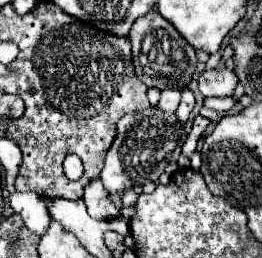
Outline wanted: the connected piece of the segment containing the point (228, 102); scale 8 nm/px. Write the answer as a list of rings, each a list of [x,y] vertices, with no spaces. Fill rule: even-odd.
[[[227,96],[227,98],[205,98],[205,100],[203,100],[203,106],[205,106],[205,108],[213,108],[213,110],[219,110],[219,112],[221,112],[221,110],[223,110],[223,112],[225,112],[225,110],[231,110],[233,104],[235,104],[235,102],[233,102],[231,96]]]

